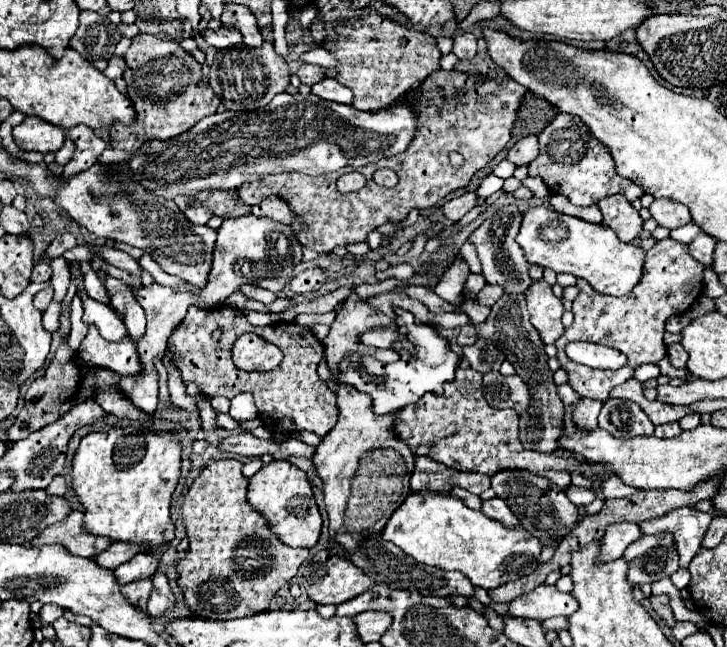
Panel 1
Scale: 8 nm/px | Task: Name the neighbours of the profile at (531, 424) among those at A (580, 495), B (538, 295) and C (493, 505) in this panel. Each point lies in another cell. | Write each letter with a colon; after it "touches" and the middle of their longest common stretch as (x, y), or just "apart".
A: apart
B: touches (532, 323)
C: apart

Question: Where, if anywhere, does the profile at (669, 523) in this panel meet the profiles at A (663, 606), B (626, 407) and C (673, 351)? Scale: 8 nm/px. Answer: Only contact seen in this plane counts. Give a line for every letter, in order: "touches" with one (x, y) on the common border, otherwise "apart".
A: apart
B: apart
C: apart

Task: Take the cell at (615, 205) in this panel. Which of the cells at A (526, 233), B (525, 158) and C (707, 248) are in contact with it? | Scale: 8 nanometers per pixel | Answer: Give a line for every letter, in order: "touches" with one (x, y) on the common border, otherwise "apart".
A: touches (615, 233)
B: apart
C: apart

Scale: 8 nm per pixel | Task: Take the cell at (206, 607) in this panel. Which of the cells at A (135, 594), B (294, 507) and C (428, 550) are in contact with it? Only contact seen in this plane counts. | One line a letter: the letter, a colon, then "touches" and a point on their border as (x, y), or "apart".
A: apart
B: touches (267, 522)
C: apart

